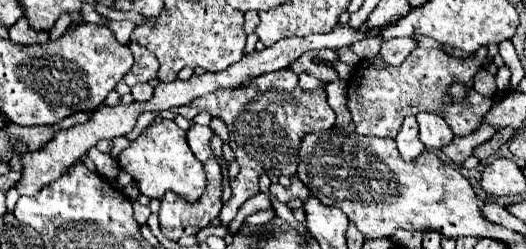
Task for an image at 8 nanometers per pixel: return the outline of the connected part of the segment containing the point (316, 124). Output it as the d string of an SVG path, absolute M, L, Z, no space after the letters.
M279 70L279 72L263 74L251 80L251 84L245 84L241 88L231 88L231 90L199 96L195 102L187 106L171 108L167 112L144 112L139 116L137 126L125 138L135 140L147 126L154 122L155 118L173 120L177 114L181 114L187 120L193 120L199 112L209 112L227 122L229 146L235 154L235 160L241 166L241 172L231 182L231 198L225 202L219 216L223 226L227 226L235 218L239 206L245 200L249 200L251 196L259 192L261 174L267 174L267 176L297 174L299 144L303 136L317 130L327 130L335 124L335 112L327 104L327 94L323 90L315 90L315 92L301 90L297 84L295 72Z

